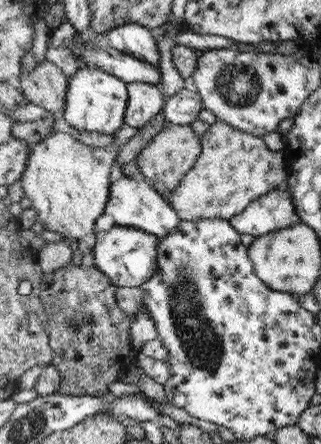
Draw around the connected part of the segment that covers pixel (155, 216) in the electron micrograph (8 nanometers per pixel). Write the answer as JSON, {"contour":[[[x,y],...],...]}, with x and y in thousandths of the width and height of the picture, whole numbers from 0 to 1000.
{"contour":[[[371,390],[352,410],[349,446],[330,482],[358,491],[361,509],[436,514],[502,536],[564,518],[564,502],[573,500],[530,453],[492,432],[474,412],[458,405],[427,408],[414,396]]]}

